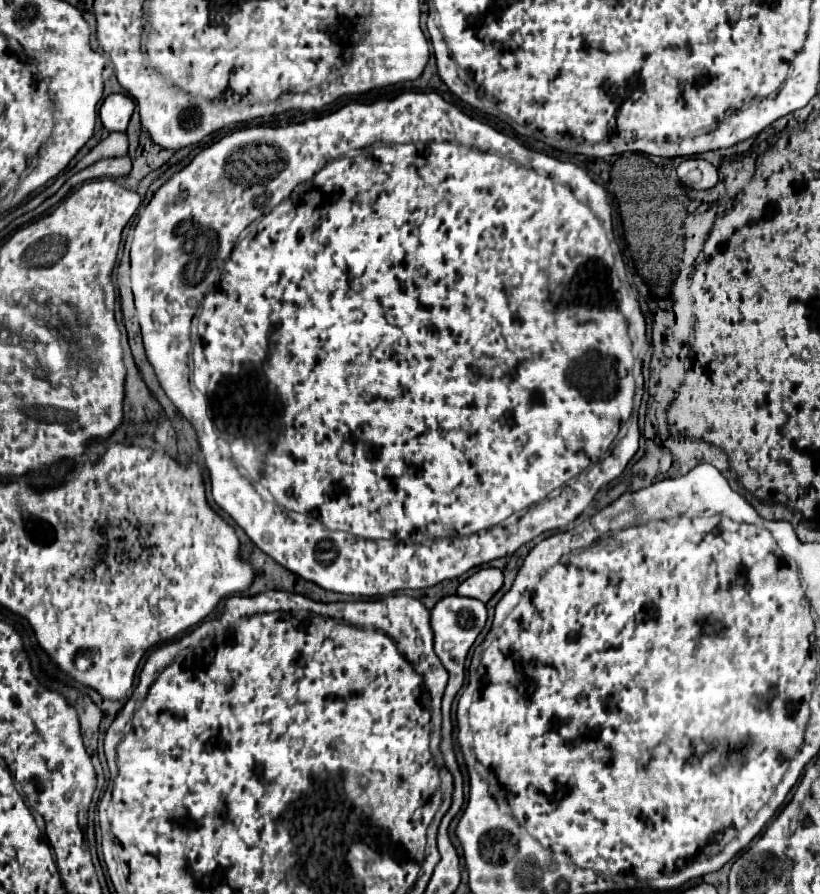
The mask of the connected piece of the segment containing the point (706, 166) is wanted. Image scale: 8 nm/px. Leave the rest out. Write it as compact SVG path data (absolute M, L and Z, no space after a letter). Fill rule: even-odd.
M686 158L678 166L678 178L684 186L694 190L708 190L718 182L716 168L702 158Z

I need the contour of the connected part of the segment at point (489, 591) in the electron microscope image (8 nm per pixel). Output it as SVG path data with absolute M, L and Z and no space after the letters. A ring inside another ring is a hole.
M482 568L476 574L472 574L468 580L464 580L456 594L458 596L470 596L480 602L488 602L502 586L502 572L498 568Z

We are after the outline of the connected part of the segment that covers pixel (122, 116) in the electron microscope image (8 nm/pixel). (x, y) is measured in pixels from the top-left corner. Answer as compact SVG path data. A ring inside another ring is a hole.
M110 94L100 106L100 120L108 132L124 132L134 112L134 102L126 94Z

